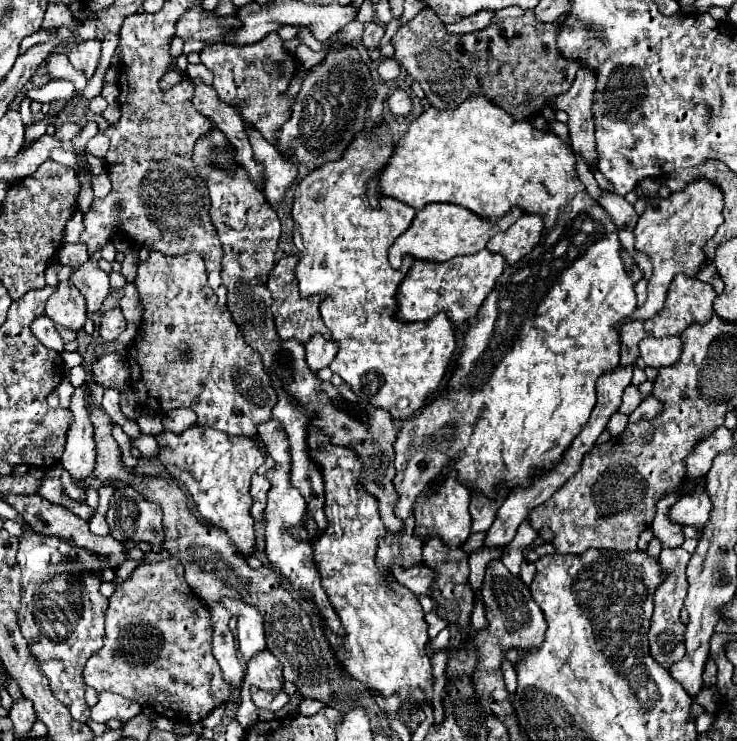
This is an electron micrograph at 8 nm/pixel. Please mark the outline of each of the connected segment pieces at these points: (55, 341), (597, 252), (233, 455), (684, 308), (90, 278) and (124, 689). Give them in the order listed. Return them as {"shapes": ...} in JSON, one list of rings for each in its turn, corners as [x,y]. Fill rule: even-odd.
{"shapes":[[[[41,317],[35,319],[33,323],[33,333],[37,335],[37,339],[41,339],[49,349],[55,349],[57,353],[63,351],[63,339],[59,337],[59,333],[55,331],[55,323],[49,317]]],[[[473,97],[467,99],[465,103],[461,103],[459,109],[435,109],[429,107],[425,113],[421,113],[415,121],[411,121],[409,131],[397,141],[393,157],[389,159],[389,165],[381,171],[381,177],[377,183],[369,183],[369,195],[373,205],[377,205],[377,197],[379,195],[387,195],[387,197],[395,197],[407,205],[411,205],[413,209],[423,209],[427,203],[453,203],[453,205],[461,205],[469,211],[473,211],[479,217],[487,217],[489,221],[497,221],[503,215],[507,215],[513,205],[519,207],[523,213],[533,213],[533,215],[543,215],[543,235],[539,245],[525,255],[517,265],[507,267],[501,277],[497,279],[493,291],[485,297],[485,303],[481,305],[479,313],[477,313],[477,323],[463,335],[461,341],[461,353],[455,361],[455,371],[449,377],[447,389],[445,393],[439,393],[435,399],[431,399],[421,413],[413,415],[409,421],[403,421],[401,429],[397,431],[397,439],[393,443],[395,447],[395,477],[393,477],[393,485],[395,491],[399,493],[397,505],[395,505],[395,515],[399,519],[407,519],[413,513],[415,501],[421,493],[427,493],[431,485],[441,485],[445,481],[445,477],[449,475],[449,463],[453,463],[457,477],[461,483],[465,483],[465,487],[469,491],[477,491],[489,499],[497,497],[497,489],[505,487],[505,489],[513,489],[513,487],[529,487],[533,477],[537,475],[537,471],[551,471],[561,459],[565,449],[569,447],[569,443],[579,435],[581,427],[589,421],[589,415],[595,407],[595,381],[607,373],[613,371],[619,365],[619,331],[615,329],[627,315],[631,315],[637,307],[637,297],[633,291],[633,285],[643,277],[639,269],[635,269],[631,275],[625,271],[625,265],[621,261],[621,243],[617,237],[617,229],[609,217],[609,213],[605,213],[603,207],[599,207],[589,193],[585,191],[585,185],[581,183],[581,179],[577,177],[577,169],[575,169],[575,155],[571,151],[571,147],[561,141],[557,135],[553,133],[543,133],[539,129],[535,129],[529,121],[515,121],[513,117],[509,117],[503,109],[499,109],[497,105],[493,105],[489,99],[483,97]]],[[[193,425],[181,435],[163,433],[159,443],[159,461],[179,479],[199,509],[199,513],[215,527],[223,529],[237,543],[239,551],[249,557],[255,545],[254,519],[249,513],[253,497],[249,493],[253,473],[265,461],[265,447],[255,439],[231,437],[221,431]]],[[[679,273],[673,283],[669,285],[669,293],[667,293],[667,301],[663,305],[663,309],[653,315],[651,319],[645,321],[645,329],[653,335],[653,337],[665,337],[665,335],[681,335],[689,325],[693,323],[707,323],[713,317],[713,299],[715,299],[715,291],[713,287],[709,287],[707,283],[699,281],[697,277],[685,277],[683,273]]],[[[89,259],[87,263],[83,263],[81,267],[75,267],[71,271],[69,281],[87,299],[87,313],[89,315],[97,313],[109,293],[109,273],[101,271],[95,259]]],[[[163,559],[156,563],[141,563],[109,597],[109,611],[105,615],[105,645],[89,657],[83,677],[95,691],[119,693],[141,705],[153,707],[157,713],[165,715],[173,723],[199,723],[205,715],[221,705],[231,687],[223,681],[221,667],[211,653],[211,625],[209,611],[201,599],[189,589],[183,579],[183,565],[175,559]]]]}

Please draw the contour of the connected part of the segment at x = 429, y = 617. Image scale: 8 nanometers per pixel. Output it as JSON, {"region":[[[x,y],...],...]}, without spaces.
{"region":[[[435,611],[426,613],[425,621],[428,625],[428,635],[430,639],[435,638],[440,631],[447,627],[447,622],[441,619]]]}

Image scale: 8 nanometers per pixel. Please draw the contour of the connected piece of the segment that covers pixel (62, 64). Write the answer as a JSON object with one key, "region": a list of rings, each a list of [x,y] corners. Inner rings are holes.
{"region":[[[57,53],[49,55],[47,63],[45,63],[45,67],[41,67],[41,71],[45,71],[51,79],[69,79],[69,81],[73,81],[77,91],[85,89],[85,85],[87,85],[87,77],[69,63],[67,55],[57,55]]]}

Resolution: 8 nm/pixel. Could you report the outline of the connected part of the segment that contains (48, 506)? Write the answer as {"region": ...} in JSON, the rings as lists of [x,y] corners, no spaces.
{"region":[[[5,495],[3,501],[5,501],[7,505],[11,505],[11,507],[23,517],[23,521],[25,521],[29,527],[33,527],[33,531],[37,531],[39,535],[59,535],[61,539],[71,539],[77,547],[85,547],[85,549],[93,551],[95,555],[105,555],[105,557],[109,557],[111,563],[117,563],[119,559],[121,559],[121,561],[125,559],[127,549],[123,547],[123,543],[115,541],[111,535],[107,535],[107,537],[93,535],[93,533],[89,531],[87,521],[79,519],[75,513],[71,513],[71,511],[65,509],[63,505],[53,505],[53,503],[49,503],[47,499],[43,499],[43,497],[39,497],[39,495],[29,495],[29,497],[25,497],[25,495]]]}

